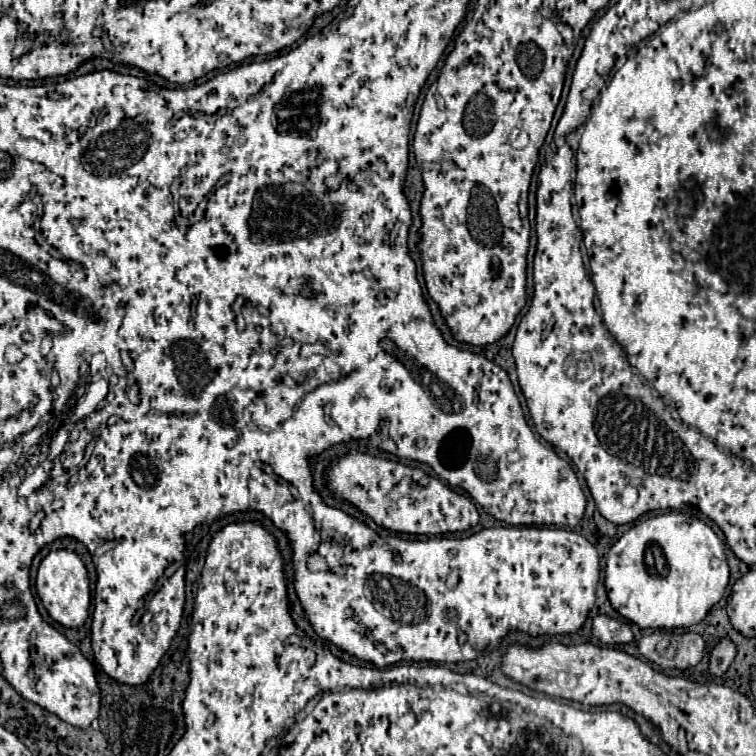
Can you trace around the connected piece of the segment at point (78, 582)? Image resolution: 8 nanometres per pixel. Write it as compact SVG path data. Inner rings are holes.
M68 550L50 552L38 568L36 576L36 592L42 600L42 606L50 614L50 618L66 628L80 628L88 618L90 608L90 580L82 560Z

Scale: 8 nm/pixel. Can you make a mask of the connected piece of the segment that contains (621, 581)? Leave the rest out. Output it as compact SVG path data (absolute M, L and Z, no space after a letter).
M666 512L632 526L606 554L604 586L612 608L640 628L684 628L704 620L728 586L724 542L700 518Z

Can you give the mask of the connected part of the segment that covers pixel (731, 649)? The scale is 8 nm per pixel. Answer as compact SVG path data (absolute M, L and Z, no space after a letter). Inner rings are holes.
M720 638L710 654L710 674L722 676L738 654L738 646L730 638Z

